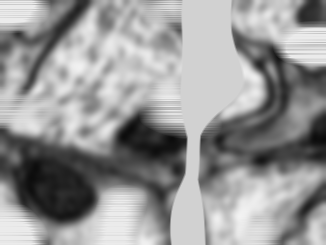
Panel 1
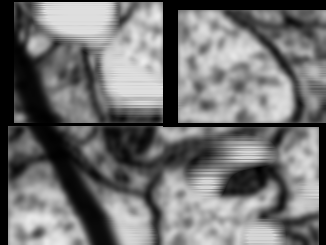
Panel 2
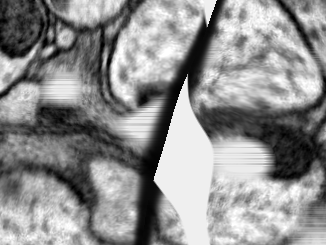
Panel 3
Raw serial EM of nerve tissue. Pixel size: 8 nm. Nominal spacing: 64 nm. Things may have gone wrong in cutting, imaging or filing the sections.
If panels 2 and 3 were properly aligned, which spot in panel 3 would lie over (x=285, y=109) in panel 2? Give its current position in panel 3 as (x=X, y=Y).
(x=311, y=87)

